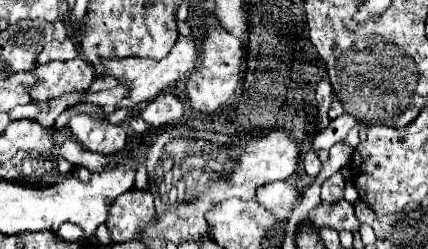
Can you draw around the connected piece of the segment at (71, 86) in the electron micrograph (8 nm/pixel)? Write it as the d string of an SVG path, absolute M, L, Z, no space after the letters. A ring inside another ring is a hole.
M77 57L73 61L53 61L35 69L41 79L39 85L31 89L33 99L51 99L67 91L83 91L93 83L93 65Z

